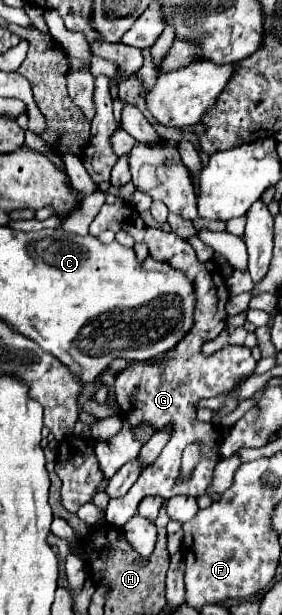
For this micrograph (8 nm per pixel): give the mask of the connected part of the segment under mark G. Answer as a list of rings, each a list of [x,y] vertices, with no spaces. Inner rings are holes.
[[[145,227],[143,243],[151,249],[151,255],[157,261],[169,263],[173,269],[183,271],[185,277],[191,279],[193,289],[195,289],[195,325],[173,349],[163,353],[161,361],[157,361],[157,363],[155,361],[131,361],[129,367],[125,367],[115,377],[115,395],[117,395],[117,401],[119,401],[125,421],[123,421],[123,429],[113,439],[105,441],[103,447],[95,447],[95,455],[99,459],[103,473],[115,473],[123,463],[127,463],[131,457],[135,457],[139,453],[141,445],[131,435],[131,429],[137,423],[149,421],[155,429],[161,429],[167,423],[173,425],[173,435],[171,435],[169,443],[163,447],[157,461],[143,471],[140,480],[135,482],[134,488],[131,488],[126,495],[109,501],[105,519],[107,519],[107,523],[119,525],[119,527],[123,527],[131,519],[131,515],[137,513],[137,505],[147,495],[159,495],[163,499],[169,499],[173,495],[187,493],[193,497],[201,497],[207,491],[207,487],[211,485],[211,479],[213,479],[213,465],[215,465],[215,455],[219,453],[221,431],[217,433],[217,429],[213,429],[209,423],[197,421],[195,403],[199,399],[215,397],[223,391],[233,389],[235,383],[243,381],[255,369],[255,359],[251,357],[251,349],[247,349],[243,345],[227,345],[209,357],[203,353],[203,345],[207,341],[215,339],[223,331],[225,317],[227,317],[225,303],[229,299],[229,291],[227,291],[221,271],[217,273],[217,265],[213,261],[201,263],[195,255],[195,249],[191,247],[191,243],[175,237],[175,233],[171,233],[171,231]],[[193,441],[201,441],[203,457],[199,461],[199,467],[195,467],[191,481],[179,483],[177,477],[179,477],[181,453]]]

